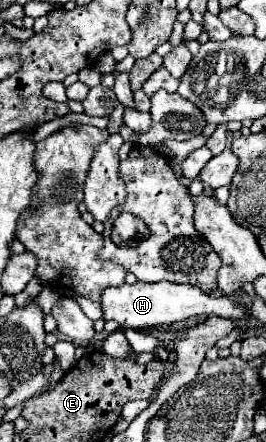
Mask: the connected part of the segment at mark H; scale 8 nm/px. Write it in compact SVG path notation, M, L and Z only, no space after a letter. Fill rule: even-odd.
M135 282L135 284L123 284L117 288L107 288L103 292L103 318L115 320L123 328L147 328L147 326L163 326L163 324L175 324L181 320L187 320L191 316L219 316L227 320L241 320L247 316L245 306L229 296L211 296L199 290L197 286L189 284L173 284L173 282Z

